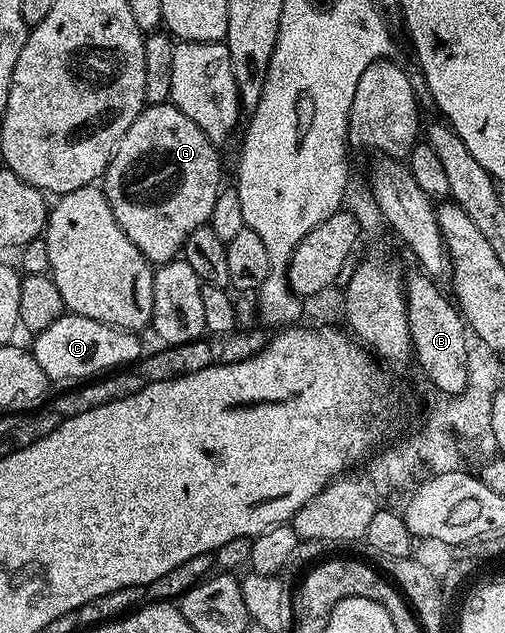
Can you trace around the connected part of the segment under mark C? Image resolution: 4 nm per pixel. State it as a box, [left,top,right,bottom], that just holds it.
[32,312,144,383]

